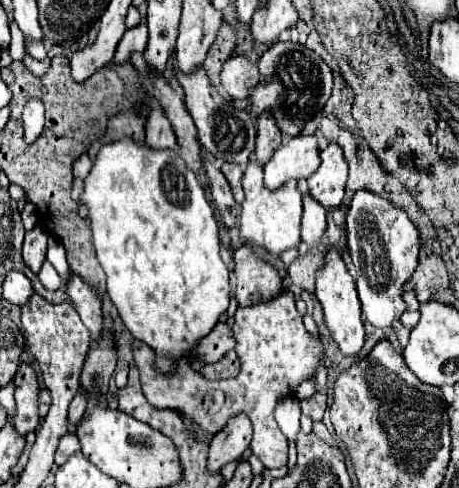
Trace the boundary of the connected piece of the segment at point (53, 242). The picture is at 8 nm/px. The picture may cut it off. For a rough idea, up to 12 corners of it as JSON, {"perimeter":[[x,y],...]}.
{"perimeter":[[56,236],[48,238],[46,260],[56,268],[62,284],[70,278],[64,246]]}

